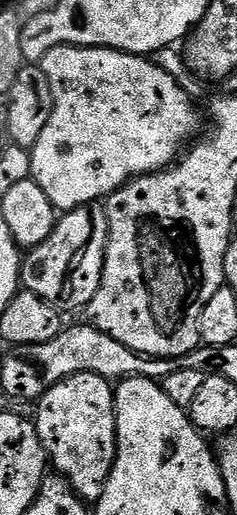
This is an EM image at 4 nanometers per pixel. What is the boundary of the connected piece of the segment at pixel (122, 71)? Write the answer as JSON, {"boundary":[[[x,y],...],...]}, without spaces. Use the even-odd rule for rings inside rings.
{"boundary":[[[63,44],[57,48],[51,48],[38,62],[38,67],[46,74],[46,82],[52,91],[52,113],[42,134],[38,134],[38,142],[30,150],[32,154],[31,179],[35,180],[38,186],[42,186],[42,194],[46,194],[53,208],[61,213],[73,212],[75,208],[80,208],[83,204],[103,201],[137,176],[148,176],[152,172],[164,171],[181,155],[185,145],[197,135],[195,134],[196,108],[192,105],[191,98],[180,89],[179,82],[166,69],[159,68],[150,61],[151,59],[134,56],[130,52],[117,52],[115,48],[79,48],[73,44]]]}

